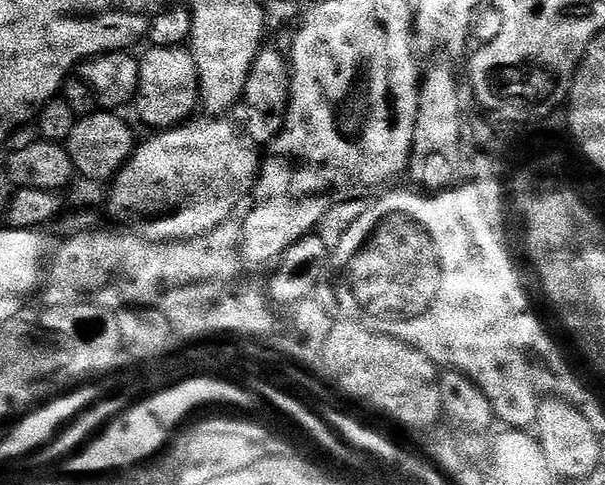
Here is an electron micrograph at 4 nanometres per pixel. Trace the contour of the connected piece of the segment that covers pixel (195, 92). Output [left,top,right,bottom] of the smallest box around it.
[133,49,201,132]

